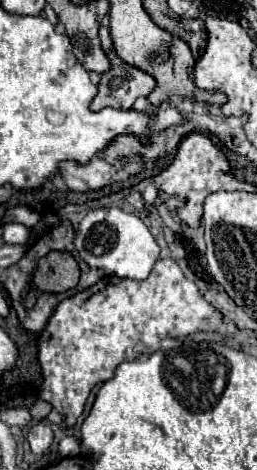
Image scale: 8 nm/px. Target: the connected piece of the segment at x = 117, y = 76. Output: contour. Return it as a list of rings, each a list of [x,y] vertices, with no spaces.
[[[108,25],[100,27],[100,39],[102,39],[102,49],[106,51],[112,63],[112,69],[102,75],[100,85],[98,85],[98,95],[92,101],[90,109],[92,111],[100,111],[104,107],[114,107],[114,109],[124,109],[124,111],[132,109],[138,97],[150,95],[150,91],[156,87],[156,81],[148,73],[126,65],[116,55]]]

